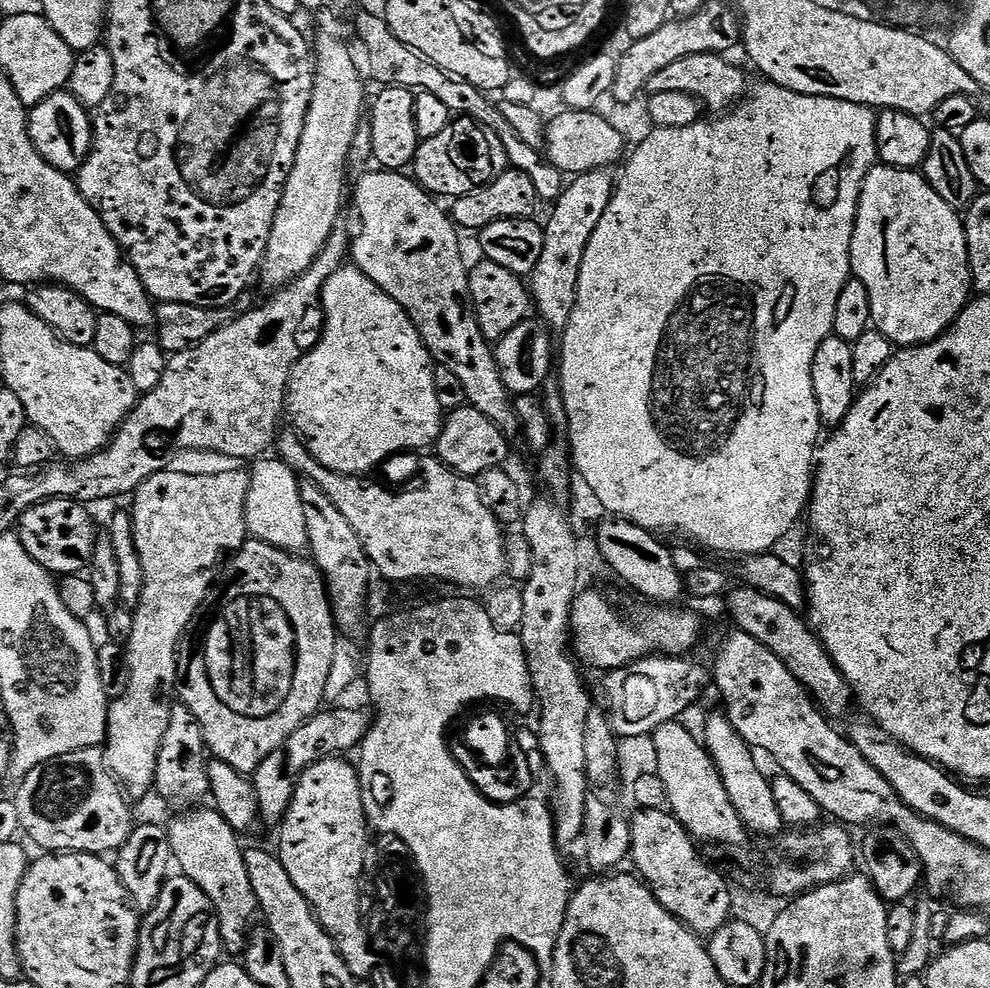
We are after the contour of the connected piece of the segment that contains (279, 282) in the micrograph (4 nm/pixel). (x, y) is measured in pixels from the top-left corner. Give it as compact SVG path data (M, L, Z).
M320 36L314 40L314 63L316 65L316 84L312 87L312 97L310 98L310 106L308 107L308 117L304 123L302 130L302 138L300 139L300 149L294 158L294 166L292 167L292 175L286 182L284 187L284 203L278 206L278 214L276 215L276 226L270 230L270 238L268 239L268 250L264 254L264 263L258 269L258 280L264 284L276 284L275 286L283 286L292 283L293 279L302 274L306 274L306 270L314 262L314 258L318 258L318 254L322 250L322 246L326 242L326 238L330 238L330 230L341 219L340 203L345 203L346 192L344 196L344 171L349 171L348 153L354 142L354 134L356 133L356 125L358 118L363 117L366 112L366 100L364 104L364 84L366 80L363 75L358 74L358 64L355 59L348 60L348 48L344 44L340 44L340 40L336 36Z

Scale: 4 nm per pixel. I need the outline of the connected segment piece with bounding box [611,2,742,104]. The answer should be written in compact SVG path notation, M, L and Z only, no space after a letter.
M709 2L701 12L694 16L669 19L654 34L641 40L633 40L624 53L619 53L616 62L616 77L611 94L618 104L630 103L641 99L647 89L650 78L659 74L670 62L678 62L678 58L690 58L694 54L728 54L732 47L742 40L742 21L735 9L724 4Z

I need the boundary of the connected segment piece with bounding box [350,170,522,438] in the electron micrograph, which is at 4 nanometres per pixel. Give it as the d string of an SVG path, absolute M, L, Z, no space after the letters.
M375 170L376 172L365 171L360 181L356 184L356 193L351 193L350 204L356 207L356 216L360 219L360 232L358 231L352 237L352 246L350 249L350 260L351 263L358 270L362 270L362 274L366 274L366 278L370 278L370 282L374 282L379 288L386 294L390 294L390 298L394 298L394 302L398 302L398 306L402 306L408 311L409 318L414 322L414 326L418 330L418 334L422 338L422 342L426 346L426 350L432 355L433 361L439 367L450 370L456 375L462 386L466 390L466 398L468 404L471 407L478 410L478 414L486 414L486 418L490 418L490 422L494 422L501 430L503 430L505 436L509 438L515 438L521 435L522 429L520 426L520 419L516 413L516 406L514 403L513 393L508 391L508 387L502 382L502 374L498 370L496 365L496 354L493 345L484 337L482 330L478 326L476 321L476 312L472 308L472 295L470 294L470 286L468 285L468 274L470 271L469 265L464 265L464 256L460 253L460 236L461 233L458 231L455 224L452 223L449 213L444 212L439 208L437 201L433 199L429 193L425 192L419 184L416 183L415 179L411 175L405 174L400 170Z

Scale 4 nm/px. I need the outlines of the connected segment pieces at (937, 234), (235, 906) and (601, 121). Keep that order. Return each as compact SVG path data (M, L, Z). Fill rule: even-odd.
M877 163L866 174L864 185L860 191L860 205L856 211L856 229L852 235L850 258L852 259L853 277L860 280L862 286L866 286L866 290L870 293L872 324L879 332L886 334L886 338L890 338L892 345L900 348L915 348L917 344L928 344L931 340L939 338L943 332L948 331L955 324L964 307L970 303L970 297L974 292L970 262L968 261L968 243L961 213L957 209L951 208L946 202L942 202L942 198L938 198L938 194L929 186L928 181L916 170L892 168L888 164Z
M208 806L185 811L173 824L167 825L168 841L172 847L173 861L180 864L179 871L200 887L202 894L210 898L220 927L220 943L223 951L243 953L248 943L248 933L258 916L254 886L250 886L250 874L246 874L245 849L240 848L241 837L222 818L222 814Z
M567 110L559 114L558 118L546 124L544 143L548 163L565 174L593 172L599 168L611 169L613 167L611 164L621 163L620 155L623 154L624 148L626 152L624 136L618 130L614 130L608 118L596 110L590 112Z

